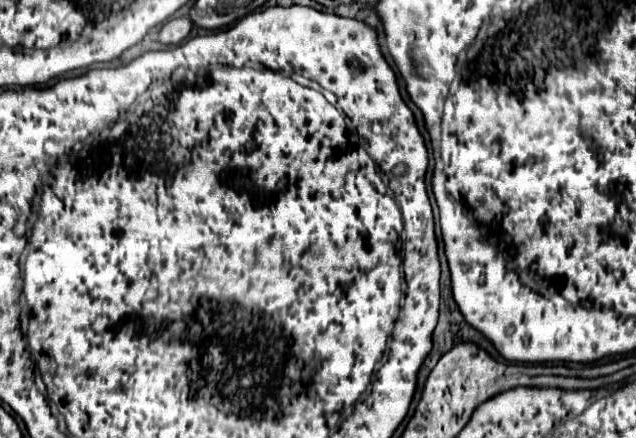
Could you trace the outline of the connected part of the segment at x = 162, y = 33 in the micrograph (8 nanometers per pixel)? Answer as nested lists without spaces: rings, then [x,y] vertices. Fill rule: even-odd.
[[[177,18],[177,20],[169,20],[167,24],[163,24],[163,28],[159,30],[159,42],[163,44],[179,44],[183,42],[191,30],[193,30],[193,22],[189,18]]]

